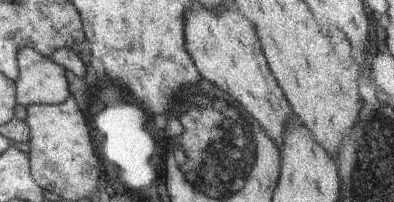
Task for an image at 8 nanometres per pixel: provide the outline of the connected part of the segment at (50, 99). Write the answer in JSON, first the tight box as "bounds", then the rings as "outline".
{"bounds":[17,47,69,106],"outline":[[[25,47],[18,60],[21,75],[17,82],[19,104],[54,106],[66,101],[69,97],[66,69],[43,55],[37,47]]]}

